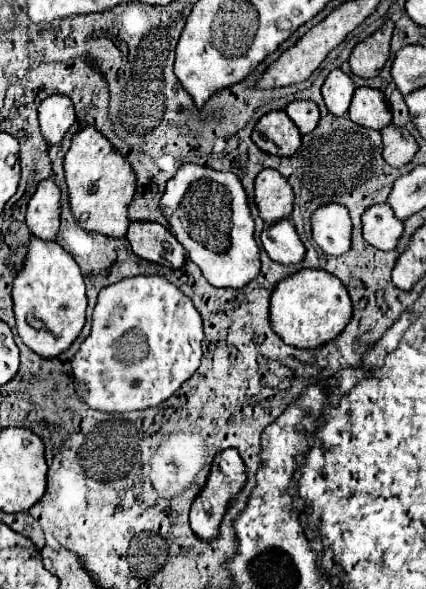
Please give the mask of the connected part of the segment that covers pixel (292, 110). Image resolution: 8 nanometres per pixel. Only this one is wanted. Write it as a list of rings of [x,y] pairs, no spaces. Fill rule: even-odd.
[[[293,100],[287,104],[285,112],[295,122],[301,134],[309,134],[319,122],[319,108],[311,100]]]

